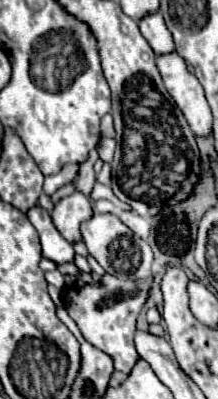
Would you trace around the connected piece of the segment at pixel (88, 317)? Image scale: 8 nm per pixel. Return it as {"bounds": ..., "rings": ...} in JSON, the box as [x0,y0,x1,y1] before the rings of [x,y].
{"bounds":[62,274,152,374],"rings":[[[104,274],[100,284],[84,284],[84,286],[66,286],[68,290],[62,292],[64,308],[68,310],[70,318],[76,320],[82,336],[108,354],[114,362],[114,368],[126,374],[130,373],[134,362],[138,360],[138,352],[134,348],[134,332],[136,332],[136,318],[150,296],[152,276],[140,282],[120,280],[116,276]]]}

